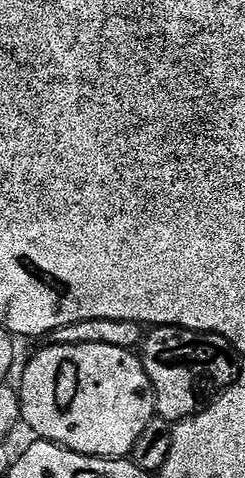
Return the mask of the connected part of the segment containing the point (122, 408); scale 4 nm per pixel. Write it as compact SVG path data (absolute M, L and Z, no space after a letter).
M103 343L46 344L44 348L26 363L21 373L21 421L29 424L40 440L54 441L56 445L76 453L88 457L128 458L143 427L151 423L157 412L151 379L147 379L140 356L132 349L107 347Z

